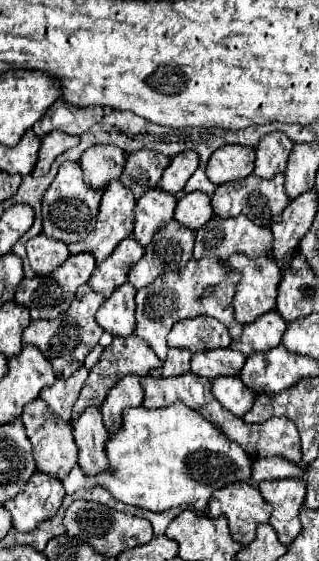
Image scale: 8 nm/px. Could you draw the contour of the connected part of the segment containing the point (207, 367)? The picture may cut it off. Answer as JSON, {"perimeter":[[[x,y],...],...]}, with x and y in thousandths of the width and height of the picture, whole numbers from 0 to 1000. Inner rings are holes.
{"perimeter":[[[658,622],[602,633],[602,665],[671,676],[690,668],[746,668],[771,636],[734,622]]]}

